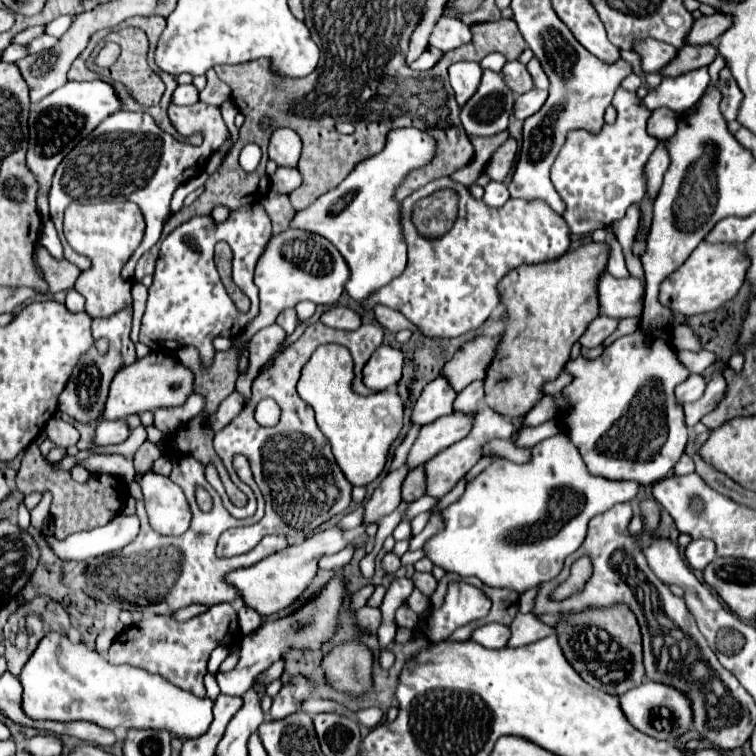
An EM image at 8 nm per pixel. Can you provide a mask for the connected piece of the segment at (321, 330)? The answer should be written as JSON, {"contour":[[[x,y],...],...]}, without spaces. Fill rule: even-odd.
{"contour":[[[314,322],[306,328],[306,332],[288,348],[284,348],[272,362],[270,368],[266,368],[256,382],[252,384],[252,400],[242,408],[242,412],[214,436],[214,450],[222,458],[222,462],[230,468],[232,456],[234,454],[244,454],[252,466],[254,480],[266,500],[266,516],[258,522],[248,527],[238,527],[229,529],[220,536],[218,540],[218,554],[220,556],[236,556],[244,554],[250,548],[254,548],[266,534],[284,534],[290,536],[290,530],[310,530],[324,520],[346,512],[352,504],[352,484],[346,480],[342,470],[338,468],[332,452],[330,452],[330,442],[324,438],[324,434],[318,430],[318,424],[314,420],[314,410],[298,396],[296,392],[296,382],[300,378],[302,366],[308,362],[310,354],[326,342],[336,342],[342,344],[350,350],[354,358],[354,372],[360,378],[360,392],[362,396],[376,394],[376,390],[370,390],[362,382],[362,368],[370,360],[372,352],[384,342],[384,328],[380,324],[364,324],[354,332],[346,330],[336,330],[330,328],[322,322]],[[262,398],[274,398],[276,404],[282,410],[280,422],[274,428],[264,428],[254,420],[254,408]],[[294,492],[294,496],[290,496]],[[298,492],[312,494],[312,504],[306,502],[302,496],[296,496]],[[298,506],[318,506],[308,510],[300,510]],[[298,524],[300,526],[294,526]]]}

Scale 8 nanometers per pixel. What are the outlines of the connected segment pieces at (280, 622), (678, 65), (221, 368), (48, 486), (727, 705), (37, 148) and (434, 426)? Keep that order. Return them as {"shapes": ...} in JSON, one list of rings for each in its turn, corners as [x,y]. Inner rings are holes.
{"shapes":[[[[332,576],[322,586],[320,592],[316,592],[312,598],[308,598],[304,602],[304,606],[300,606],[292,614],[276,618],[276,620],[264,618],[262,624],[252,634],[242,636],[242,640],[240,640],[240,660],[238,660],[236,668],[226,672],[226,674],[220,674],[220,672],[216,674],[220,690],[228,696],[242,696],[252,686],[254,678],[260,672],[264,672],[270,664],[284,658],[290,652],[290,648],[320,650],[324,646],[324,642],[330,640],[338,632],[338,616],[340,616],[340,610],[342,610],[342,604],[344,604],[344,596],[346,596],[346,580],[342,576]]],[[[686,44],[682,50],[678,50],[676,60],[672,60],[672,64],[668,64],[662,70],[662,76],[680,76],[690,70],[710,66],[714,62],[716,54],[718,54],[718,50],[712,44],[702,44],[702,46]]],[[[236,340],[232,348],[224,352],[216,352],[210,366],[204,366],[200,354],[194,346],[180,348],[176,356],[196,374],[196,392],[206,398],[204,412],[216,412],[218,404],[234,392],[234,382],[238,378],[238,360],[244,350],[244,342]]],[[[32,442],[24,450],[22,466],[20,466],[18,476],[16,476],[16,488],[22,494],[44,492],[44,490],[52,492],[50,514],[56,522],[56,538],[58,540],[64,540],[70,534],[76,534],[82,530],[106,526],[122,510],[122,502],[124,502],[124,496],[116,496],[116,476],[94,472],[86,484],[78,484],[72,480],[70,472],[52,470],[52,466],[44,462],[44,456],[40,454],[36,442]]],[[[618,504],[614,506],[612,510],[592,518],[590,526],[588,526],[588,536],[586,540],[582,542],[582,546],[566,560],[566,566],[564,570],[554,578],[554,580],[548,580],[548,582],[542,582],[538,586],[538,594],[536,594],[536,600],[534,600],[534,610],[532,614],[534,616],[544,616],[544,614],[568,614],[568,612],[584,612],[586,608],[610,608],[610,606],[618,606],[618,604],[626,604],[640,628],[642,628],[642,638],[644,638],[644,666],[646,666],[646,676],[650,680],[656,680],[656,682],[664,682],[668,686],[676,686],[678,690],[684,690],[690,698],[692,698],[692,708],[696,710],[696,730],[708,740],[712,742],[714,746],[718,748],[724,748],[724,750],[734,750],[734,748],[740,748],[744,742],[748,742],[750,738],[750,730],[752,730],[752,714],[750,714],[750,708],[748,708],[748,692],[744,690],[744,686],[740,686],[738,678],[732,676],[732,672],[724,670],[724,666],[720,666],[716,654],[710,650],[706,638],[700,634],[698,626],[696,626],[696,618],[692,616],[692,612],[688,610],[688,606],[684,604],[684,598],[678,598],[670,592],[670,588],[660,580],[656,578],[656,574],[650,570],[648,562],[646,562],[646,556],[644,556],[644,548],[650,546],[654,542],[652,534],[640,530],[640,532],[630,532],[628,530],[628,524],[630,524],[630,518],[632,518],[632,512],[630,512],[630,504]],[[582,554],[590,554],[592,558],[592,564],[594,564],[594,572],[592,572],[592,578],[586,582],[584,590],[564,602],[552,602],[548,596],[550,592],[568,578],[568,570],[570,570],[570,564],[580,558]]],[[[104,80],[90,82],[68,82],[62,90],[52,92],[52,96],[44,98],[36,106],[30,106],[30,142],[28,142],[28,168],[36,174],[40,184],[38,190],[38,212],[44,220],[48,220],[48,190],[54,176],[56,166],[66,158],[66,154],[86,138],[102,120],[110,114],[122,110],[122,102],[116,90]]],[[[454,412],[454,414],[438,418],[432,424],[426,424],[414,442],[406,464],[410,468],[416,468],[416,466],[428,462],[440,450],[456,444],[456,440],[462,440],[466,434],[470,434],[470,430],[474,426],[474,418],[476,418],[476,414]]]]}

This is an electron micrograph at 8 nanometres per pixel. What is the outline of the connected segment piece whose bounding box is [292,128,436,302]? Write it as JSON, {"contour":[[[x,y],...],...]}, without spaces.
{"contour":[[[396,128],[388,134],[386,146],[380,154],[362,160],[340,186],[320,196],[306,210],[296,212],[292,220],[294,228],[328,238],[344,256],[350,268],[345,290],[354,300],[368,300],[376,290],[404,272],[408,250],[400,222],[402,202],[396,200],[396,190],[412,170],[424,168],[434,156],[436,140],[428,132],[418,128]]]}

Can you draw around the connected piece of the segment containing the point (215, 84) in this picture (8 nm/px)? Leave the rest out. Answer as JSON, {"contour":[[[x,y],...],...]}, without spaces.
{"contour":[[[214,69],[208,70],[205,76],[207,84],[200,92],[200,101],[219,107],[222,103],[230,99],[231,89],[218,78]]]}

